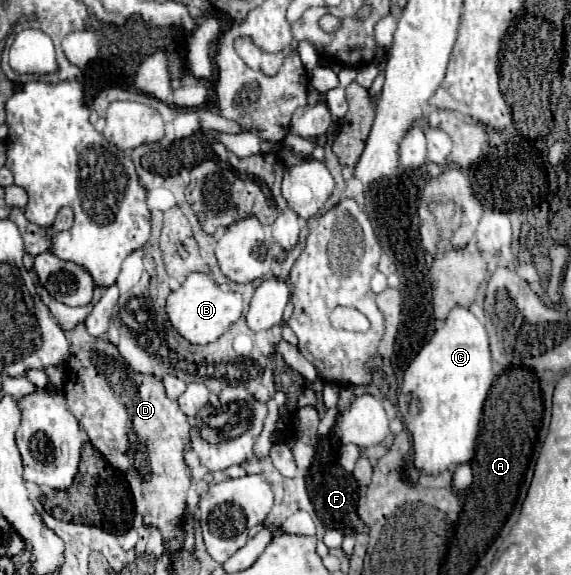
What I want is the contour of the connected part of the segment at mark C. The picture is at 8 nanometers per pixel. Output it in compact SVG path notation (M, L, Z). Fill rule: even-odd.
M461 306L453 308L447 320L443 322L443 326L435 330L429 344L421 348L421 352L405 370L405 378L399 392L399 412L401 412L403 424L411 432L413 466L421 476L437 476L441 472L455 470L459 464L467 464L475 456L483 404L491 386L505 371L499 362L495 362L491 354L491 340L487 338L485 306L483 313L483 316L477 316L476 312L469 312L467 308L461 308Z

